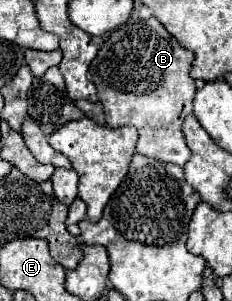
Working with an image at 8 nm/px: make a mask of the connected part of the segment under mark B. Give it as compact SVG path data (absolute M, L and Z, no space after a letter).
M154 16L140 22L126 22L100 46L90 64L90 80L98 90L98 100L104 104L106 124L110 128L128 124L138 128L138 154L178 166L188 162L190 148L180 126L192 114L196 94L194 80L190 78L192 60L194 54L182 48Z

